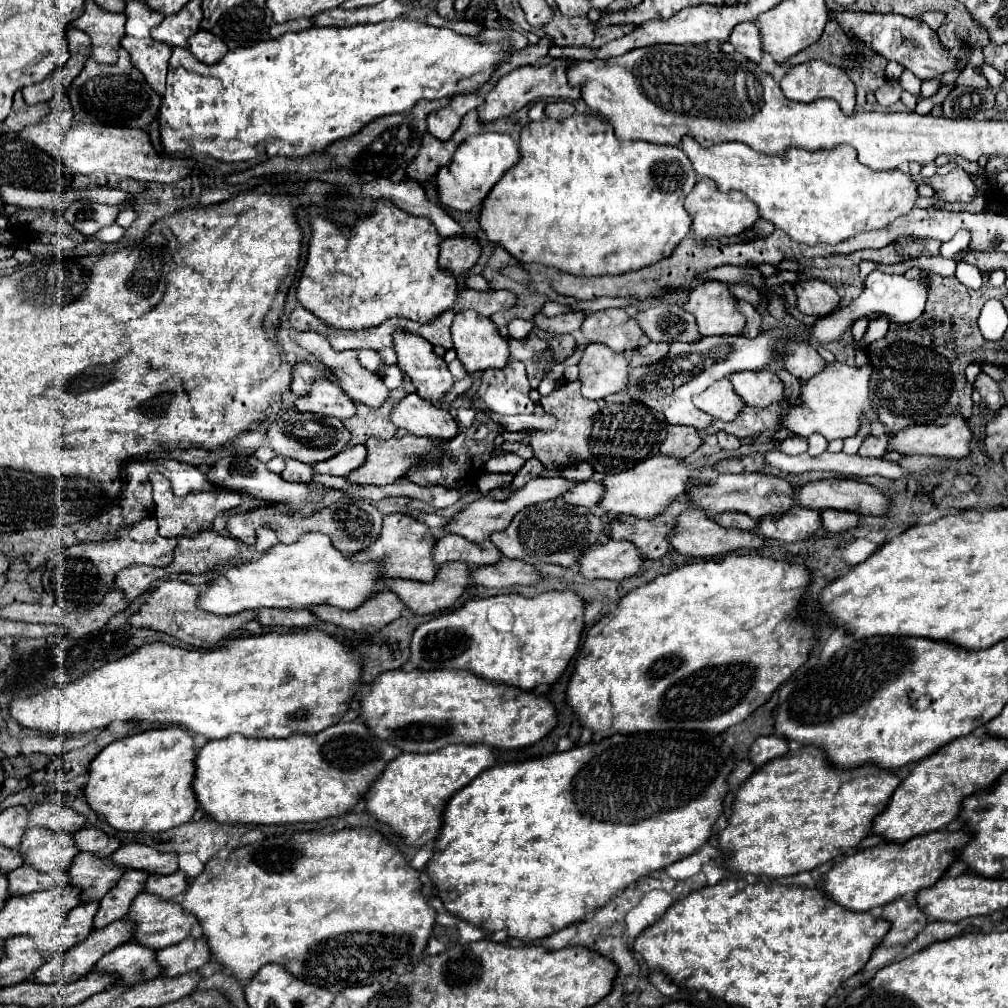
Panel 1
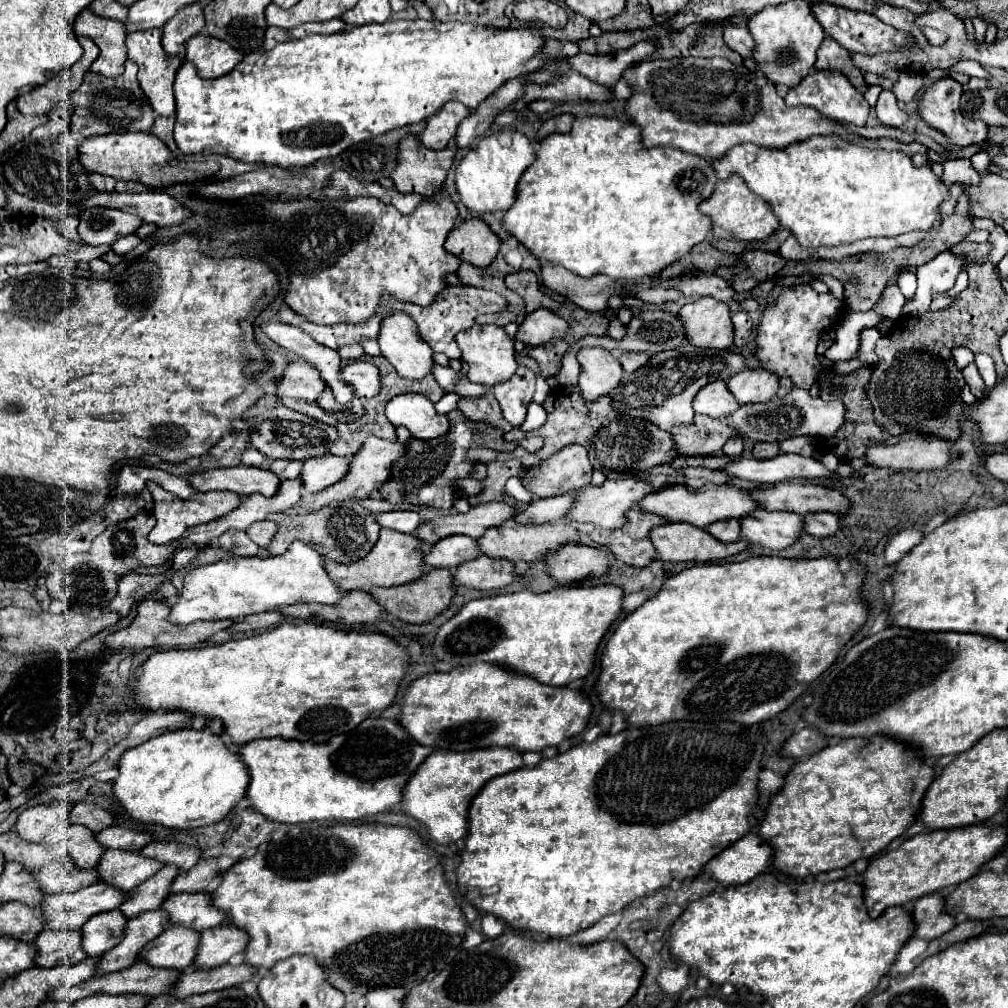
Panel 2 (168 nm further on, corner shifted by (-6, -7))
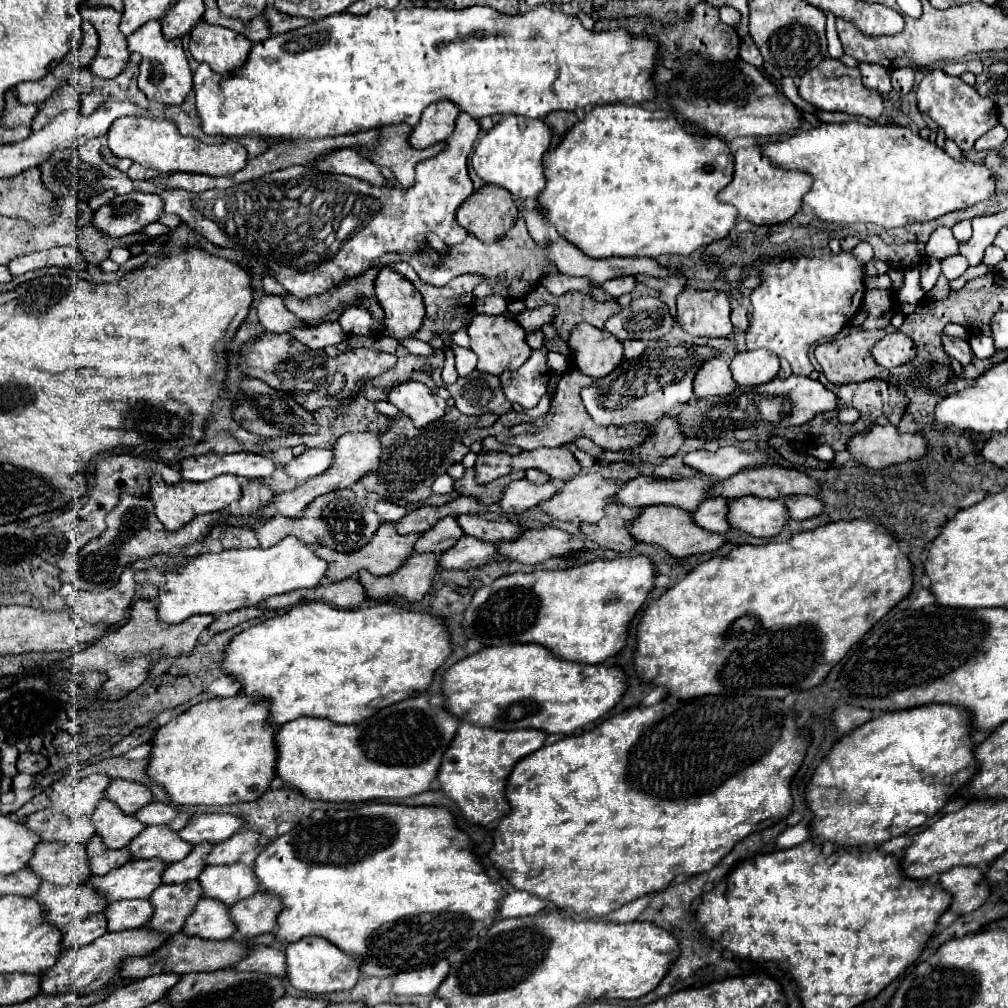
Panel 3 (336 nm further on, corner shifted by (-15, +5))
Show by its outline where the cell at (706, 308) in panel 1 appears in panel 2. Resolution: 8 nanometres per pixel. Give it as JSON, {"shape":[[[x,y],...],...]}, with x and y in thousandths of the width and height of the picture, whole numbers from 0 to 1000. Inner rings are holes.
{"shape":[[[697,294],[680,302],[672,313],[678,317],[684,341],[709,347],[719,347],[727,341],[727,321],[721,302],[705,294]]]}

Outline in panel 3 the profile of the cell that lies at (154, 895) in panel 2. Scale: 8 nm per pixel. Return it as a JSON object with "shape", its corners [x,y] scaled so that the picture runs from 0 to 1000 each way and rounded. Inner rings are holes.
{"shape":[[[196,837],[190,841],[190,845],[177,855],[171,855],[165,859],[161,867],[161,875],[165,877],[183,877],[190,871],[196,871],[196,867],[202,863],[202,849],[208,845],[208,837]]]}

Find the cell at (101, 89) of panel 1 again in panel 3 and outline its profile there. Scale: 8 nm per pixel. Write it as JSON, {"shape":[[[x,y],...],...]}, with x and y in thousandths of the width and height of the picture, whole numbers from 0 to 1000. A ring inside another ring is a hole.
{"shape":[[[131,54],[123,71],[119,71],[111,79],[91,75],[89,67],[83,67],[81,71],[75,71],[69,77],[69,83],[79,93],[79,103],[81,103],[79,111],[83,111],[83,115],[91,113],[91,111],[95,111],[95,107],[99,107],[99,103],[105,103],[107,99],[131,101],[131,103],[147,109],[149,101],[143,95],[143,91],[139,91],[139,87],[135,83],[137,65],[139,65],[139,54]]]}

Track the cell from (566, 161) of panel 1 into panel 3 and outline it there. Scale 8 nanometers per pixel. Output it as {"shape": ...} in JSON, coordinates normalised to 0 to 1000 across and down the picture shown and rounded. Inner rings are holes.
{"shape":[[[599,103],[599,105],[589,105],[585,111],[581,111],[579,119],[573,119],[560,135],[558,141],[554,143],[552,149],[544,151],[540,155],[540,177],[542,177],[542,187],[534,192],[534,204],[538,214],[554,228],[556,234],[560,234],[562,238],[567,238],[567,242],[571,242],[571,246],[575,246],[581,254],[587,256],[603,256],[603,254],[617,254],[617,256],[625,256],[625,254],[643,254],[643,256],[653,256],[657,252],[679,252],[683,254],[685,250],[688,250],[692,244],[696,242],[704,242],[710,236],[718,236],[726,224],[730,222],[732,210],[728,204],[716,202],[710,192],[726,179],[726,171],[728,171],[728,161],[726,161],[726,153],[724,147],[720,145],[718,139],[714,137],[694,137],[690,135],[687,129],[679,127],[675,121],[671,121],[671,115],[667,111],[657,111],[657,109],[639,109],[637,105],[623,105],[623,103]]]}

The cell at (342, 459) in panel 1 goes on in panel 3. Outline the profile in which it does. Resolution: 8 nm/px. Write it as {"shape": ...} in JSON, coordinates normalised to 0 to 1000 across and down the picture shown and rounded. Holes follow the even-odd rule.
{"shape":[[[306,444],[302,450],[288,456],[284,460],[284,466],[294,476],[306,476],[323,468],[327,460],[329,460],[327,444]]]}

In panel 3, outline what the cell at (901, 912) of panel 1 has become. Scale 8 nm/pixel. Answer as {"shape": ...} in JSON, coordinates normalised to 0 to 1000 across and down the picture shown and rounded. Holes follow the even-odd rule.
{"shape":[[[948,859],[933,867],[931,877],[944,889],[940,903],[952,909],[956,909],[958,905],[966,905],[982,889],[982,881],[976,875],[976,867],[970,861],[962,859]]]}

